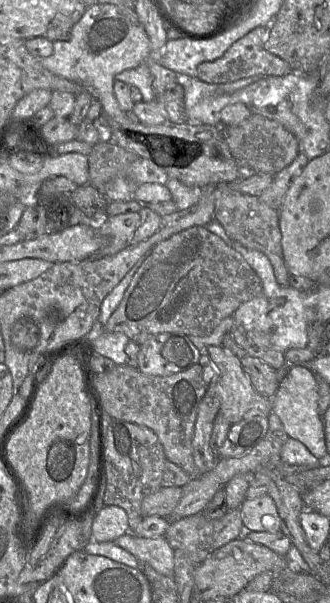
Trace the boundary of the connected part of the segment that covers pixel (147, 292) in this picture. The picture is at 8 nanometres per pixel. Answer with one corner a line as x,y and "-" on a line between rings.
193,226
170,238
157,243
152,249
148,258
142,263
134,274
128,288
126,289
121,302
111,314
108,322
104,325
105,331
114,333
124,333
128,338
141,345
151,337
160,333
183,333
187,336
208,336
226,317
232,316
234,312
245,303
263,293
262,281
251,266
245,261
243,256
234,248
228,246
219,236
210,232
205,226

